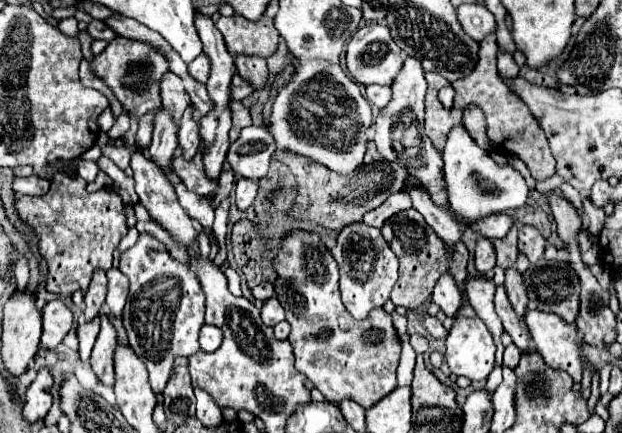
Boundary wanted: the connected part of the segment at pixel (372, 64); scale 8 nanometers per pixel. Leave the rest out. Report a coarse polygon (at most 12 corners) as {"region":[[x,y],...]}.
{"region":[[379,23],[347,45],[347,71],[361,85],[393,85],[401,49]]}

